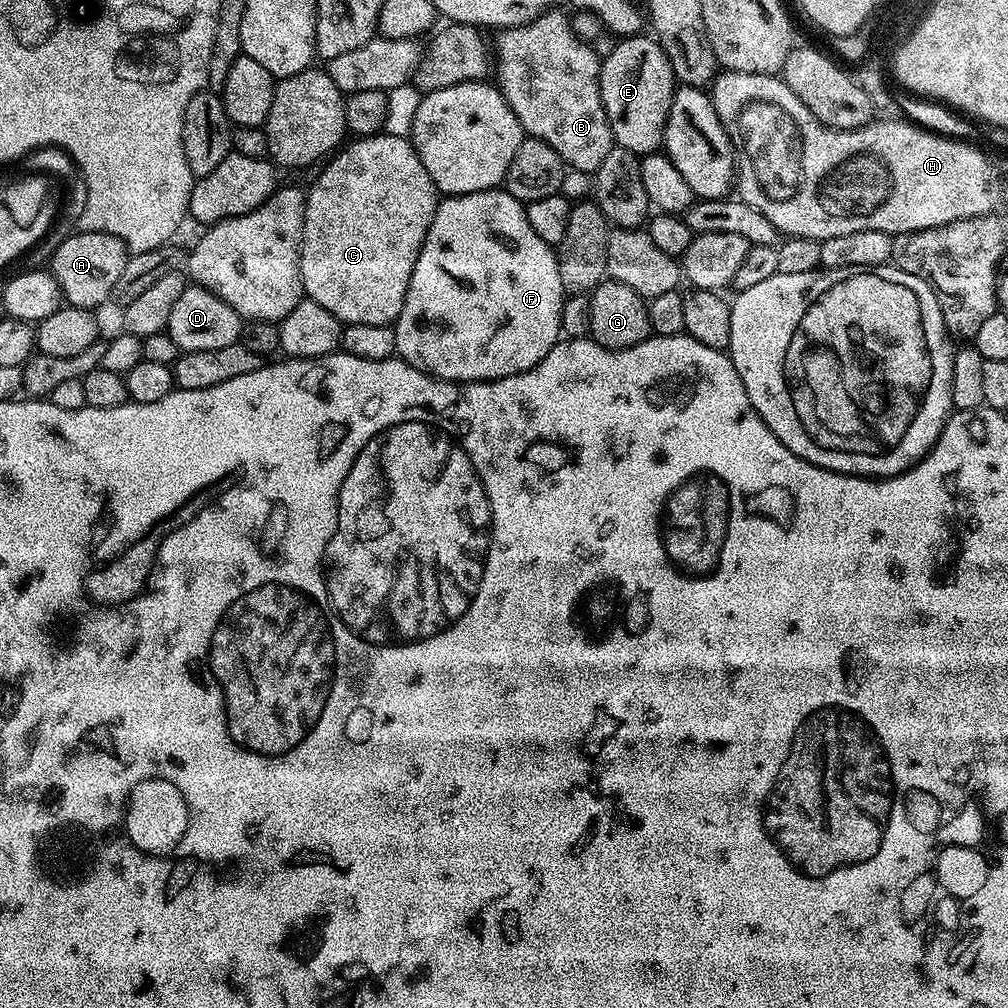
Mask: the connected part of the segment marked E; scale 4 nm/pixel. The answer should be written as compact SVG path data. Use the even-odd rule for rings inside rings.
M637 34L626 36L615 41L616 45L600 62L600 97L608 125L612 131L612 139L627 152L636 153L637 157L647 156L655 152L664 143L664 123L668 117L668 106L678 87L678 81L672 72L670 58L662 50L662 46L651 35Z

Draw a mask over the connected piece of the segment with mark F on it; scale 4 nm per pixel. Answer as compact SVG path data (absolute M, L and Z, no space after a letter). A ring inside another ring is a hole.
M499 187L488 188L484 192L475 192L465 196L450 196L441 199L436 205L434 222L430 222L430 230L426 234L426 242L422 242L422 250L418 254L418 262L414 262L414 274L410 274L410 286L406 290L406 302L402 302L402 310L395 322L396 351L399 359L405 360L419 372L434 376L438 380L453 382L471 382L473 380L497 380L513 376L519 372L530 370L550 354L550 350L561 339L560 319L566 293L562 286L558 262L553 245L542 242L538 234L534 234L534 226L528 221L527 207L521 201L501 190Z

